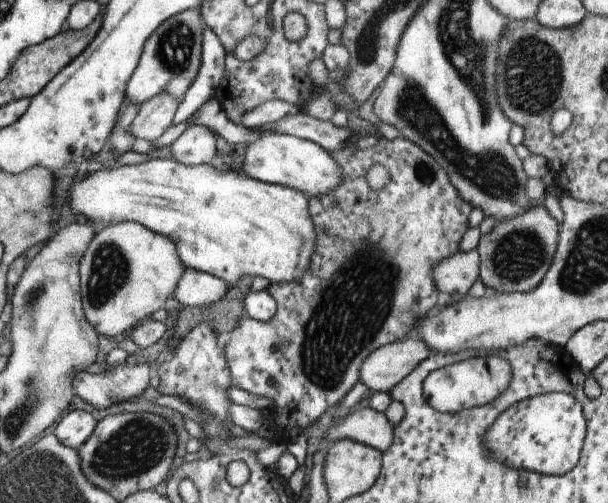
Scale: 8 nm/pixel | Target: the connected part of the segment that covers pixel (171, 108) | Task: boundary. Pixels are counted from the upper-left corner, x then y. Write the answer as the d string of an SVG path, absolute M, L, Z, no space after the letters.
M160 92L152 96L140 104L137 114L128 126L128 131L134 138L153 142L172 124L179 103L180 100L168 92Z

